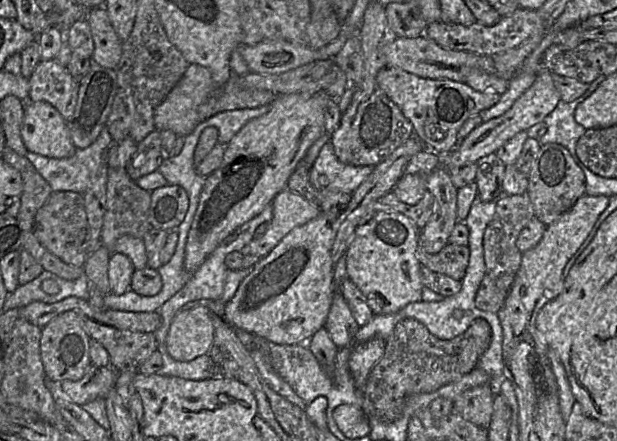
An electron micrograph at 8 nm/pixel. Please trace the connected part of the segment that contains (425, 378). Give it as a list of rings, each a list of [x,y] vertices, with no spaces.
[[[415,319],[399,321],[386,339],[384,354],[370,371],[363,387],[363,394],[371,402],[376,419],[393,422],[403,415],[404,406],[411,397],[433,392],[476,369],[491,339],[490,324],[483,319],[476,320],[465,333],[451,340],[433,336]]]

